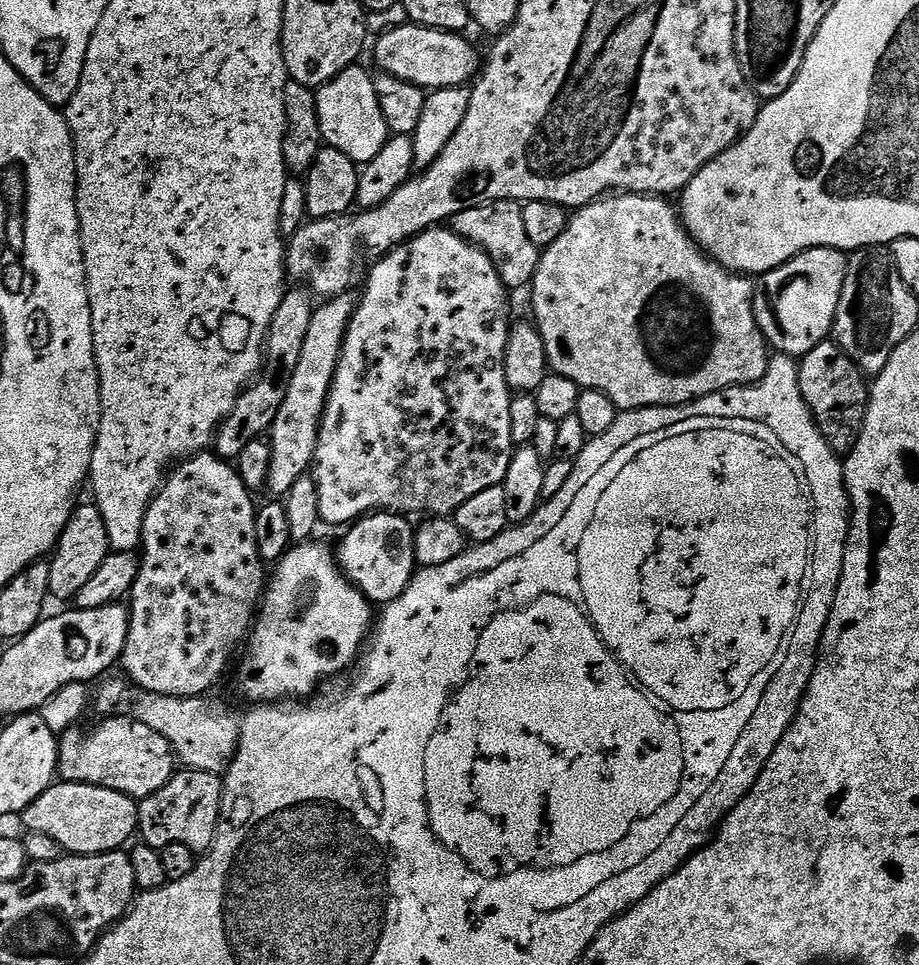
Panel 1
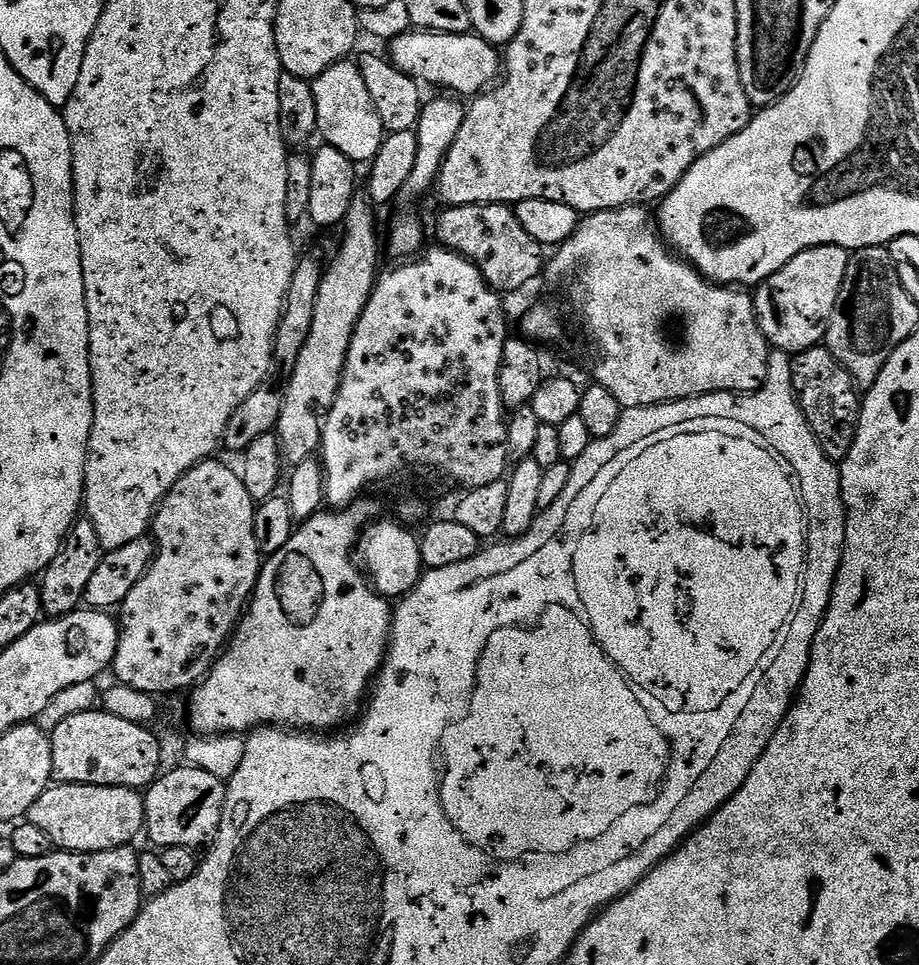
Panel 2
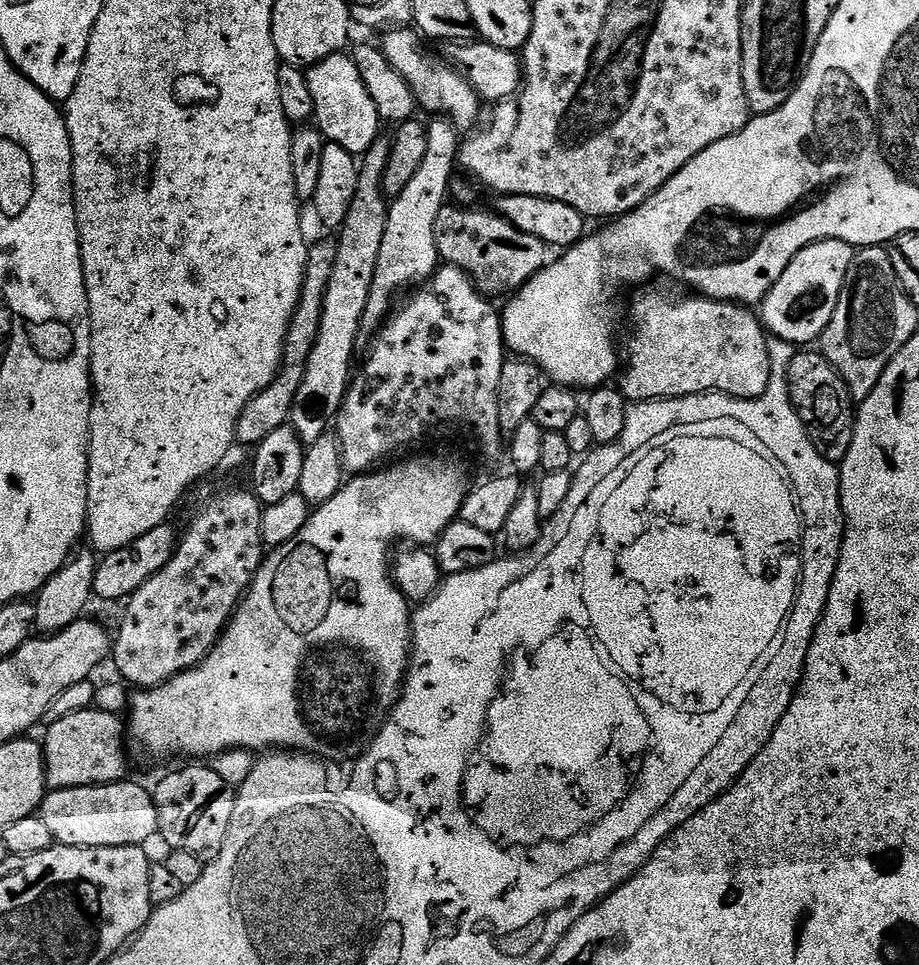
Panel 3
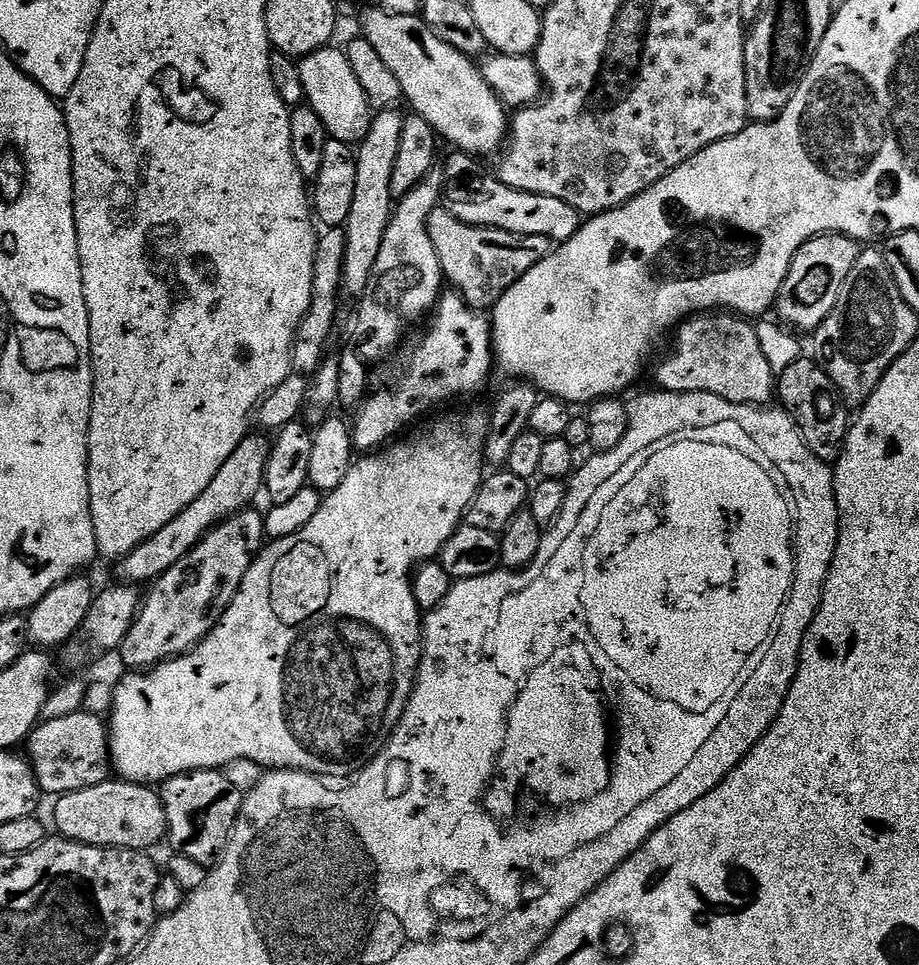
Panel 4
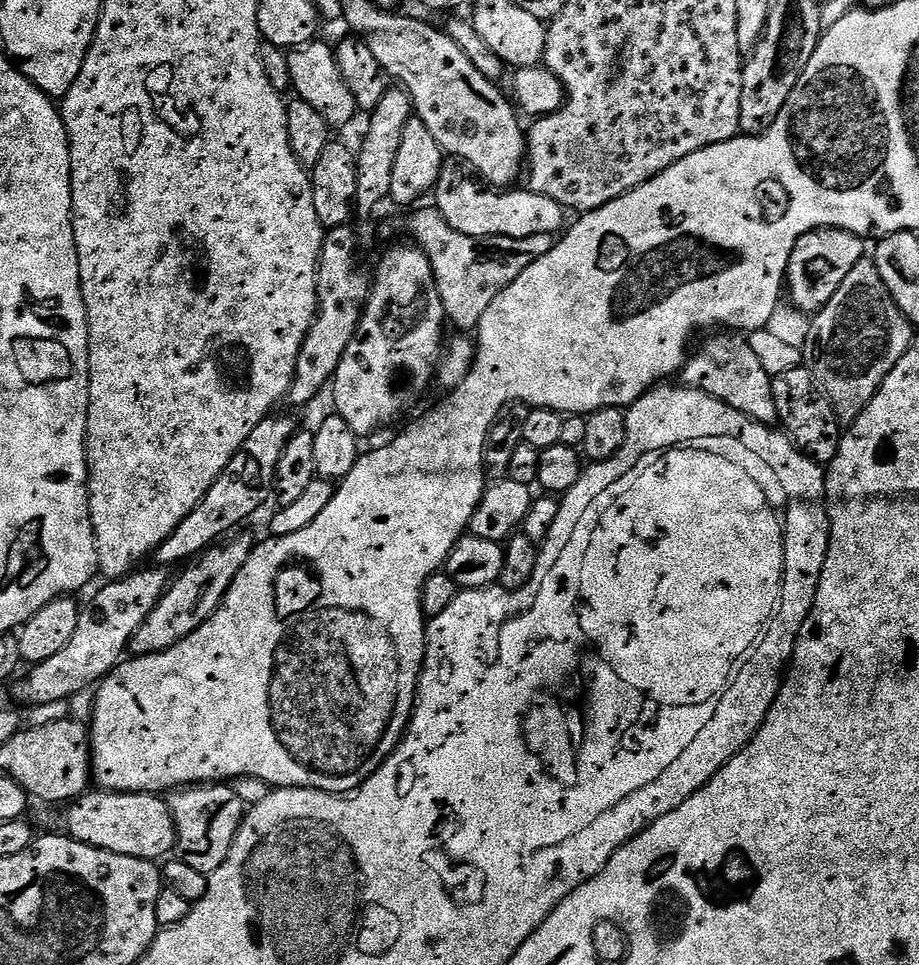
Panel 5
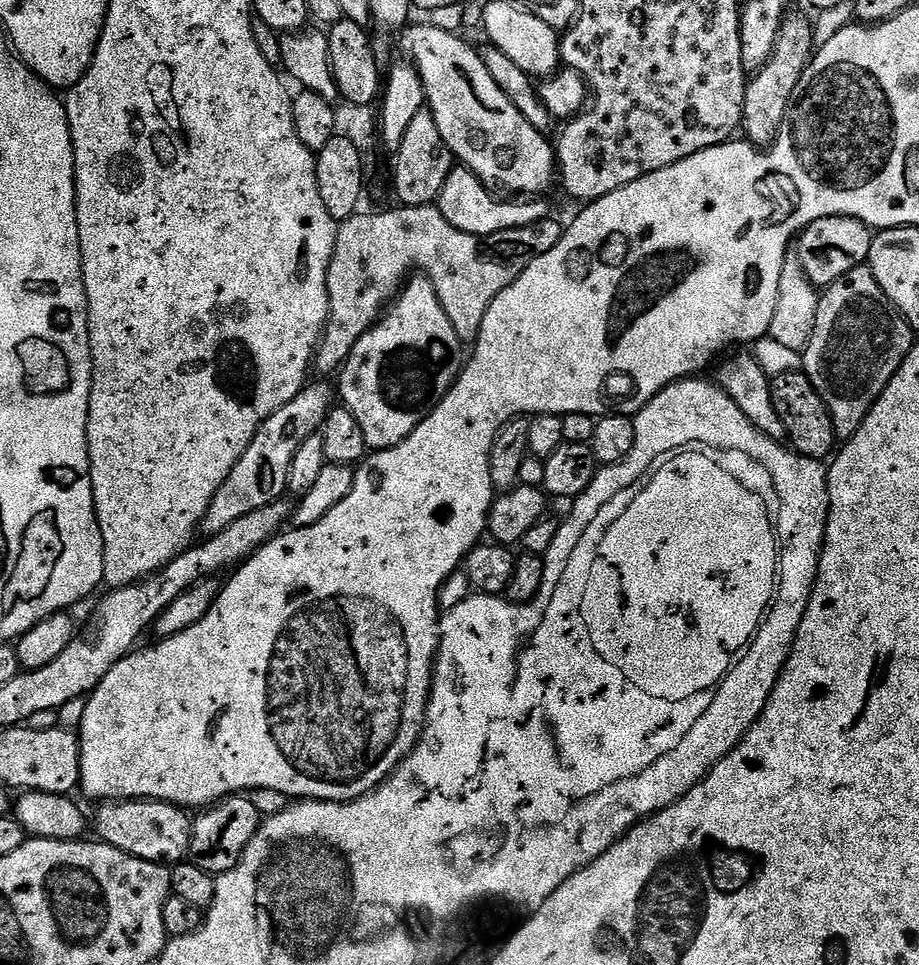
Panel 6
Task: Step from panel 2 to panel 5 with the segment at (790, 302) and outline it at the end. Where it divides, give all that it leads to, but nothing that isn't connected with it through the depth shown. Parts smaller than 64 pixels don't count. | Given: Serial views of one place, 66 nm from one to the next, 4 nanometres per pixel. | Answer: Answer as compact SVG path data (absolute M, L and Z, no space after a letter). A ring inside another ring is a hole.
M815 228L810 234L798 238L788 263L786 277L786 286L790 292L792 290L795 305L807 314L815 314L824 308L826 302L830 302L830 298L834 298L834 294L838 294L838 286L842 286L842 282L846 282L846 274L850 274L850 270L854 270L854 266L858 266L858 262L865 259L864 244L865 241L861 237L842 228Z

